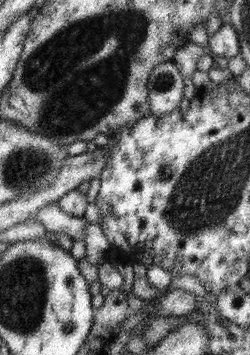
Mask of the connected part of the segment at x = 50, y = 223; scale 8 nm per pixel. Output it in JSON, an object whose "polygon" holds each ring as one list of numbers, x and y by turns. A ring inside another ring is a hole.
{"polygon":[[57,203,42,206,37,212,30,214,29,219,43,224,47,236,56,239,61,235,67,235,74,241,83,240,86,224,89,223,84,217,77,218,65,214]]}

